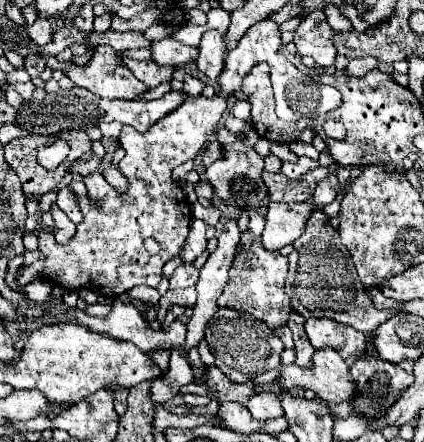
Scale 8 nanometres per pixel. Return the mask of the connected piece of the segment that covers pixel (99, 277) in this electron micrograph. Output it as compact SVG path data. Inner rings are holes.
M269 19L259 21L239 39L237 47L227 53L225 69L219 77L221 89L215 97L187 97L173 113L157 121L147 133L137 133L135 129L123 127L119 141L123 143L125 157L119 161L119 169L129 181L129 191L119 195L111 185L107 185L103 169L107 167L109 159L105 157L91 175L83 177L89 193L87 197L77 195L77 205L85 219L81 225L77 225L73 239L69 239L65 245L59 245L49 229L41 229L37 235L39 259L21 267L17 277L19 285L27 285L35 279L45 279L47 275L49 283L61 285L67 291L85 287L103 297L119 297L135 285L157 287L163 277L161 267L181 251L191 225L189 201L185 199L183 189L171 179L171 171L201 153L227 109L227 97L241 89L243 77L257 63L266 62L271 69L271 63L277 59L277 55L286 57L279 52L279 47L279 25ZM89 197L99 199L101 207L91 207ZM149 237L159 243L157 253L149 253L145 249L143 243Z

